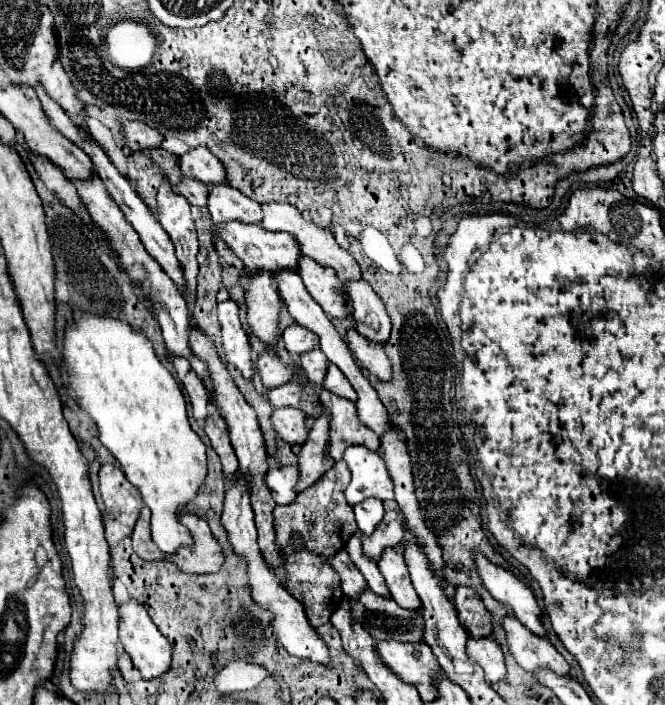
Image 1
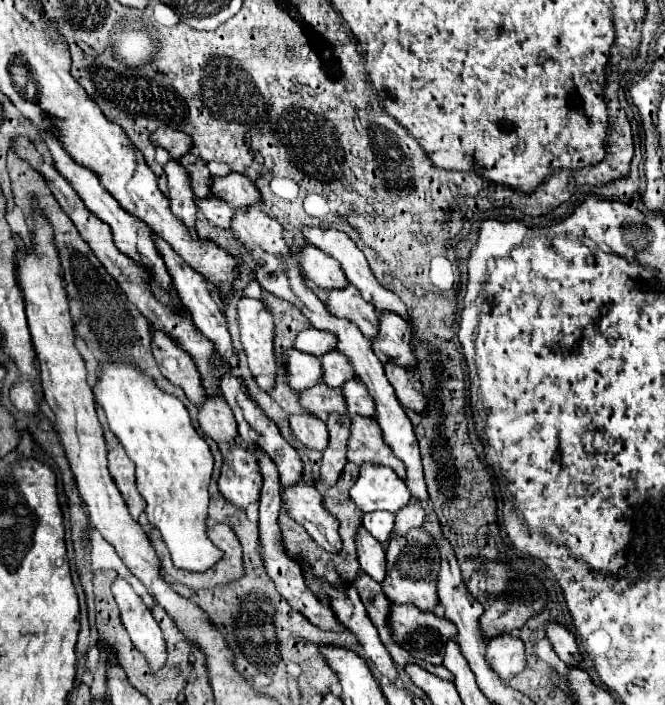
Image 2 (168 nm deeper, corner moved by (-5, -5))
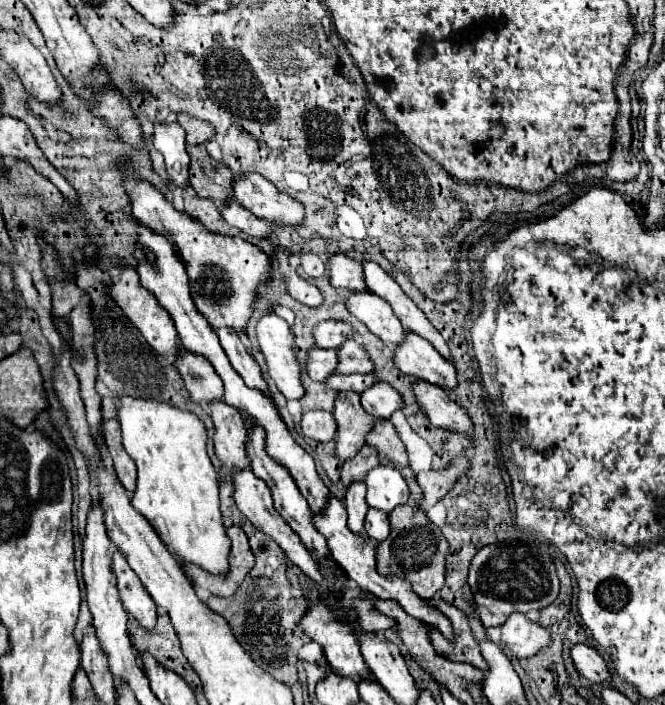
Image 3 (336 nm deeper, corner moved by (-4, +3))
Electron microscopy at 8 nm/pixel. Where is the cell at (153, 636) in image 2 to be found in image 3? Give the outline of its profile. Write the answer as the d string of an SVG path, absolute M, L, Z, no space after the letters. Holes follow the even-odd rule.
M119 551L113 555L113 573L125 611L133 615L143 629L153 629L157 623L157 605Z

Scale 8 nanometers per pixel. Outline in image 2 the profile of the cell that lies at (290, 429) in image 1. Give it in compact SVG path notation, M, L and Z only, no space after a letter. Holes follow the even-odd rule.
M300 413L290 417L290 427L296 439L300 439L308 449L324 451L328 447L328 429L322 419L312 413Z

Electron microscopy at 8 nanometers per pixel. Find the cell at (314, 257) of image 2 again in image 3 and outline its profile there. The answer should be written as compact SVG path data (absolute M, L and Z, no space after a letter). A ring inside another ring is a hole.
M333 253L329 257L329 281L333 287L343 287L349 291L367 287L363 283L363 269L355 259L347 257L345 253Z

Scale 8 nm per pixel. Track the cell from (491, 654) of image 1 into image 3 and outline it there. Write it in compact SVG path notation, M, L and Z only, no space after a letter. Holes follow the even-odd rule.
M511 613L501 629L501 645L509 649L509 659L529 659L551 643L549 631L525 619L523 613Z

